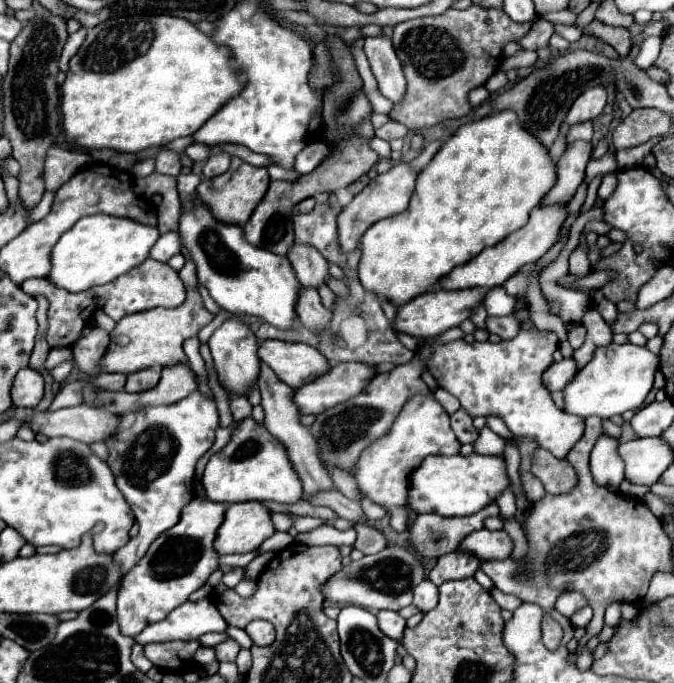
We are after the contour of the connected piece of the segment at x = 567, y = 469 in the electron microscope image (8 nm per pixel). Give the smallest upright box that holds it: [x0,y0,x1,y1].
[532,449,576,495]

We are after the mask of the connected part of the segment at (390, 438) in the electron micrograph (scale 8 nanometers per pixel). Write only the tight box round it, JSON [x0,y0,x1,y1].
[352,395,460,533]

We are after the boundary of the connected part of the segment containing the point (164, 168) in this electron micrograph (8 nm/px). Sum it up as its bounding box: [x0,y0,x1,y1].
[156,149,182,175]

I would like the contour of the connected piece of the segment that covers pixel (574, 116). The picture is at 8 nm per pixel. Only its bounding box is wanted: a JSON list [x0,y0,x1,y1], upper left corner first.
[566,87,606,127]

